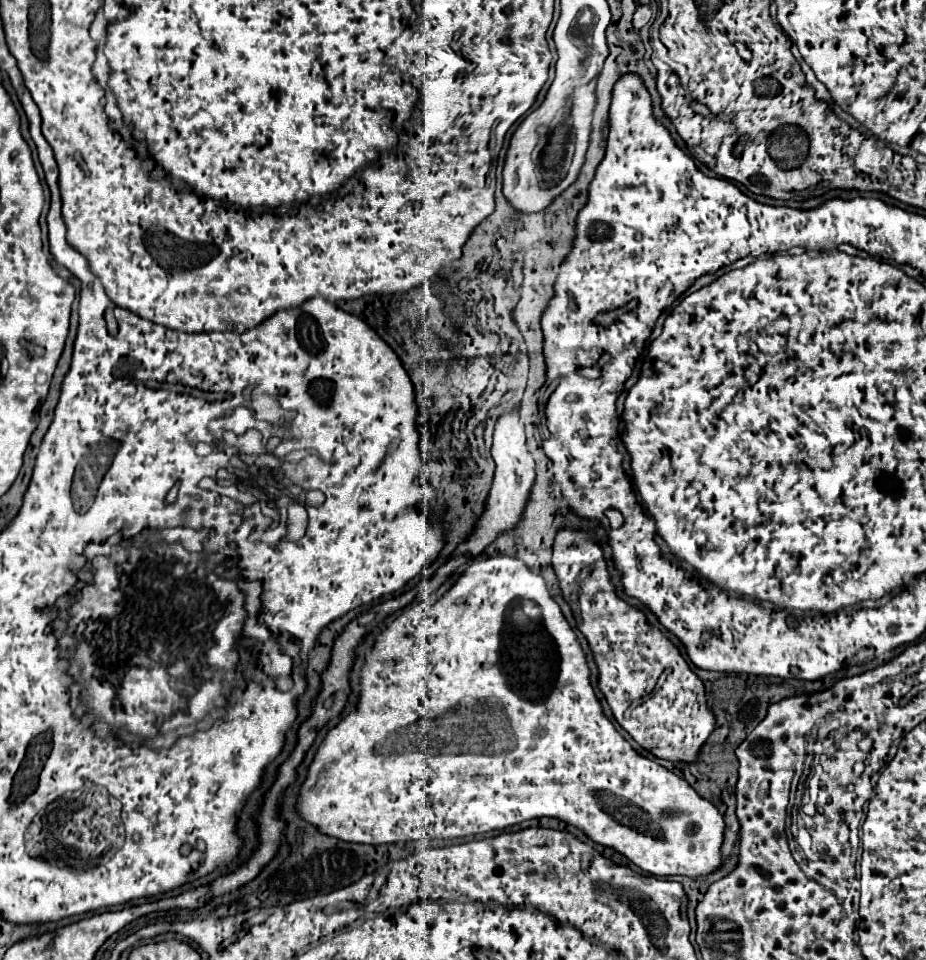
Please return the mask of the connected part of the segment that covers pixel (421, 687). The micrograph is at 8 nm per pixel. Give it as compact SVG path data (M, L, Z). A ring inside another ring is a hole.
M495 556L495 558L489 558L485 562L479 562L479 564L471 564L463 574L461 578L455 582L455 586L443 594L441 600L437 600L435 604L431 606L423 606L417 604L413 608L407 608L395 622L389 624L387 630L383 630L379 636L377 636L377 642L375 642L375 648L373 652L367 656L367 662L363 664L363 670L361 670L361 692L359 692L359 704L357 704L357 710L343 718L333 730L329 730L325 742L321 744L317 756L313 758L311 766L309 766L309 774L307 774L307 780L301 788L301 800L299 800L299 812L301 816L311 822L313 826L317 826L321 832L329 834L329 836L335 836L335 838L341 838L341 840L347 840L347 842L361 842L361 844L387 844L387 842L409 842L409 840L425 840L425 838L463 838L463 836L473 836L473 834L483 834L483 832L489 832L489 830L505 830L513 824L521 824L525 820L531 820L531 818L541 818L541 816L551 816L551 818L559 818L571 826L575 826L577 830L581 830L587 838L591 838L593 842L601 844L601 846L607 846L607 848L613 848L617 852L621 852L623 856L627 856L633 864L637 864L641 870L649 872L649 874L655 874L655 876L669 876L669 874L681 874L681 876L705 876L709 872L713 872L715 868L721 866L721 854L719 854L719 848L721 848L721 842L723 842L723 830L725 830L725 822L723 822L723 816L719 814L719 810L705 798L701 798L693 786L673 774L671 770L663 768L661 764L641 756L639 752L635 752L631 748L631 744L615 730L615 726L605 718L603 710L601 710L601 704L591 688L591 682L589 682L589 668L587 668L587 662L585 662L585 654L575 638L575 632L571 630L571 626L567 624L561 608L557 606L557 602L553 602L547 586L545 586L545 580L537 574L533 574L521 560L515 560L515 558L507 558L507 556ZM451 726L457 726L457 734L453 734L453 740L451 740Z

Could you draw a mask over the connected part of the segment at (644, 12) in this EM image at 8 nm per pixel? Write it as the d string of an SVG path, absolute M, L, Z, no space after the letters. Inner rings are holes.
M639 6L635 16L633 16L633 20L635 20L633 26L639 30L639 28L643 28L649 22L649 18L651 18L651 8L649 6Z

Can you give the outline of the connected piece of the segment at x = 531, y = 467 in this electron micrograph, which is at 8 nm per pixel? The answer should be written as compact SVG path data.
M517 412L505 414L497 420L491 456L493 456L497 468L495 468L495 478L493 478L493 486L489 492L489 502L487 502L485 514L481 516L481 522L477 522L477 530L469 536L467 544L461 544L457 548L457 552L469 552L471 556L475 552L481 554L497 536L501 536L503 532L515 530L519 526L525 506L529 502L529 492L535 484L535 460L531 458L529 450L525 448L525 432L523 432L523 424L519 422Z

